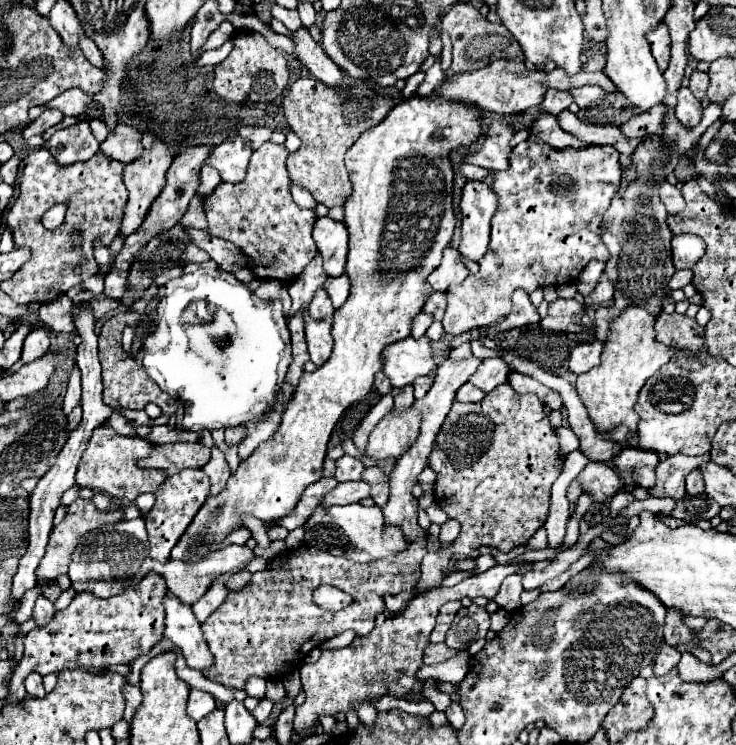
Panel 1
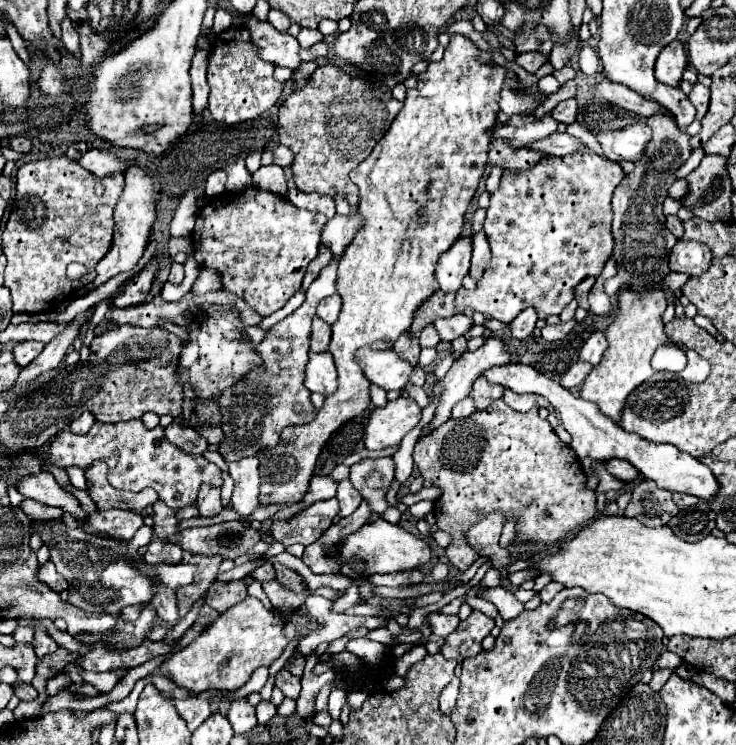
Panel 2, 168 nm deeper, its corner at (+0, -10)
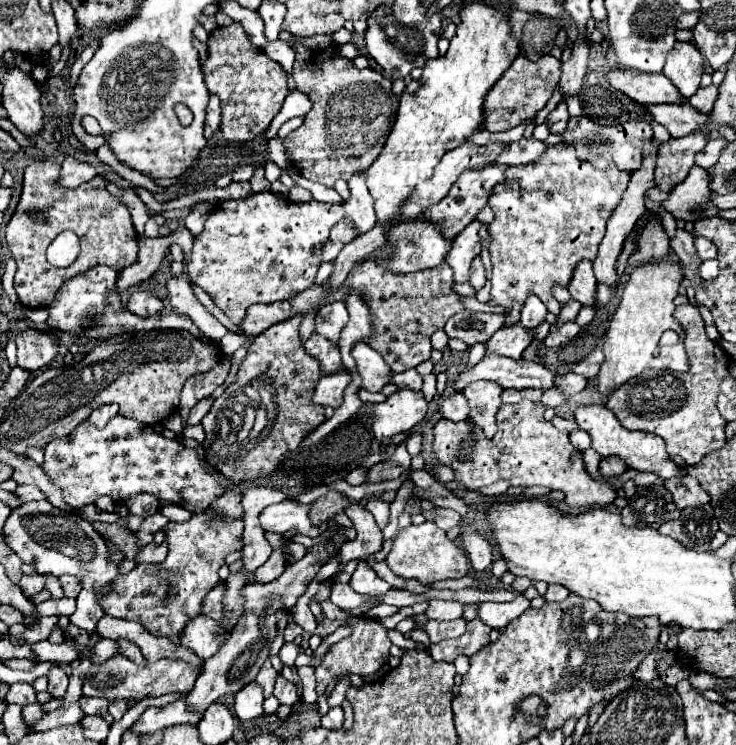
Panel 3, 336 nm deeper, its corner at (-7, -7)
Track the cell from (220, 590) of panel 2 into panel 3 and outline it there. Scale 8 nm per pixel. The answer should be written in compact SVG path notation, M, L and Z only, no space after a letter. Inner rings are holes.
M219 581L209 593L207 597L203 599L203 613L207 617L213 617L213 619L221 619L221 611L223 611L223 595L227 591L227 583L225 581Z

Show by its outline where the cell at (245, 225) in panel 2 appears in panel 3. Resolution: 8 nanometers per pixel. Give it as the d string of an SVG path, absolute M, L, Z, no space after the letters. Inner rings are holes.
M273 191L253 193L245 199L221 201L205 221L203 233L195 237L191 259L187 263L189 279L197 283L235 325L241 325L249 305L285 301L313 285L315 273L321 265L323 245L329 239L331 227L341 219L343 207L337 203L293 203L283 195L275 195Z

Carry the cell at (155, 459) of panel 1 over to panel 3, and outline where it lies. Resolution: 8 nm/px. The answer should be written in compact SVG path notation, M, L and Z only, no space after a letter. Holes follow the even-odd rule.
M123 415L113 417L105 429L97 429L93 423L85 421L85 423L77 425L73 429L73 433L69 433L61 439L53 439L45 447L43 469L61 487L65 501L77 509L81 509L89 503L95 503L95 499L101 495L109 495L115 503L119 503L119 499L127 499L129 495L151 493L161 501L185 507L191 513L199 513L199 511L207 509L219 495L223 495L223 491L227 491L227 487L219 479L219 473L209 471L203 465L203 461L199 459L195 449L187 449L177 439L169 439L169 437L153 431L153 427L147 427L139 421L127 419Z

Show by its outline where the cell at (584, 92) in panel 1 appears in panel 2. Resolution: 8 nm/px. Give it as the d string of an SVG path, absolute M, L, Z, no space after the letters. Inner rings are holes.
M570 98L570 100L560 102L560 104L554 108L552 118L554 118L556 122L562 122L562 124L572 124L572 122L576 120L576 112L578 112L578 104L576 104L574 98Z

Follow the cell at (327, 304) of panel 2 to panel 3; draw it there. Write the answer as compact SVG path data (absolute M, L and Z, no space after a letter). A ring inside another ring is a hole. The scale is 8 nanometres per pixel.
M333 301L319 309L319 313L315 317L315 331L335 343L347 321L349 321L349 313L345 309L345 303Z

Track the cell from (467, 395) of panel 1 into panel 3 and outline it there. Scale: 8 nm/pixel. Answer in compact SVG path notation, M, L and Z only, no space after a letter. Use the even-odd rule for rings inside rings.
M453 393L449 395L445 401L443 401L443 407L441 407L441 413L445 419L451 419L451 421L463 421L469 417L469 403L467 403L467 397L463 393Z

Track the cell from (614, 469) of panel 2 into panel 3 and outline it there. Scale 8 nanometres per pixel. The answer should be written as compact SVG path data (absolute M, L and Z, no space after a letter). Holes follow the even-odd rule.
M605 457L605 459L601 459L601 463L599 463L599 469L601 469L601 473L605 475L605 477L617 477L617 475L621 475L623 471L627 471L627 465L623 463L623 459L615 459L615 457Z

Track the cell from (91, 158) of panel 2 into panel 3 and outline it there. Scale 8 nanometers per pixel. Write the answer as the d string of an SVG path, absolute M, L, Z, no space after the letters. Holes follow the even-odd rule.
M67 157L61 165L61 175L59 175L59 183L67 189L71 187L79 187L81 183L93 179L97 175L97 169L87 163L87 161L81 161L81 159L75 159L75 157Z

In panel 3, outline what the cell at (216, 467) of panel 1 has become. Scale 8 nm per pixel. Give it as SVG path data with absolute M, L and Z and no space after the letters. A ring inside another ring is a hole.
M211 511L193 513L185 523L169 523L165 531L169 555L157 565L161 573L153 575L153 565L137 565L129 573L119 575L113 591L101 599L105 613L119 619L139 621L153 635L179 643L179 633L189 619L201 613L203 597L219 581L217 571L225 565L225 557L233 551L241 551L241 533L241 519L225 521L223 515L211 515Z

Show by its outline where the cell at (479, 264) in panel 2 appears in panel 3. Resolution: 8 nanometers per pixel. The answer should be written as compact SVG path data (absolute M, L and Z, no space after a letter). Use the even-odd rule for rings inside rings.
M475 257L473 265L471 265L471 279L469 279L469 283L473 285L475 291L479 291L485 285L485 281L487 281L485 279L485 265L483 265L481 257Z

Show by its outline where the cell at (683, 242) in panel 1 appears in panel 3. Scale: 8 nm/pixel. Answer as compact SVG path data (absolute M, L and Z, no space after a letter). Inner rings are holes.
M697 237L697 239L695 239L695 247L697 247L697 257L699 257L701 261L705 261L705 259L715 259L715 257L717 257L717 255L715 255L715 245L713 245L711 241L703 239L703 237Z

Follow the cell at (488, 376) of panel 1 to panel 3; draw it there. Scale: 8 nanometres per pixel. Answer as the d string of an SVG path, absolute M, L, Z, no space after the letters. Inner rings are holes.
M475 381L463 389L463 395L469 399L471 405L469 419L477 423L487 437L493 437L497 431L495 413L501 405L501 391L503 387L491 381Z

